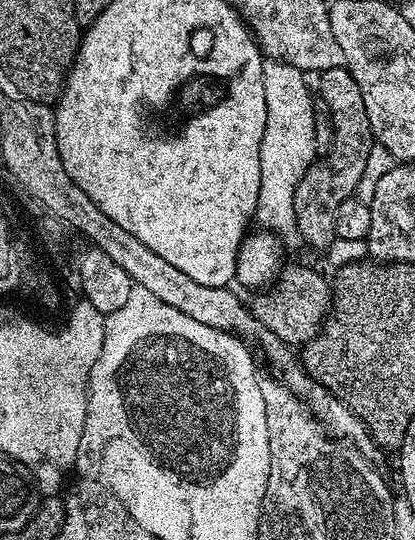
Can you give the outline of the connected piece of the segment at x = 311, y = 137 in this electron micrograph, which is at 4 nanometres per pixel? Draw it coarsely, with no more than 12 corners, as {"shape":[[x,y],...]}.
{"shape":[[262,69],[266,125],[254,220],[299,247],[296,186],[315,163],[307,77]]}

